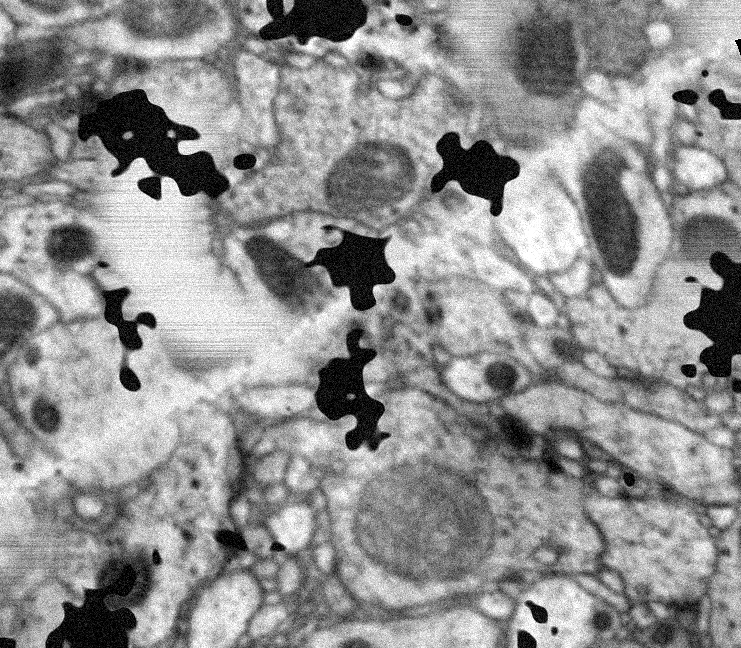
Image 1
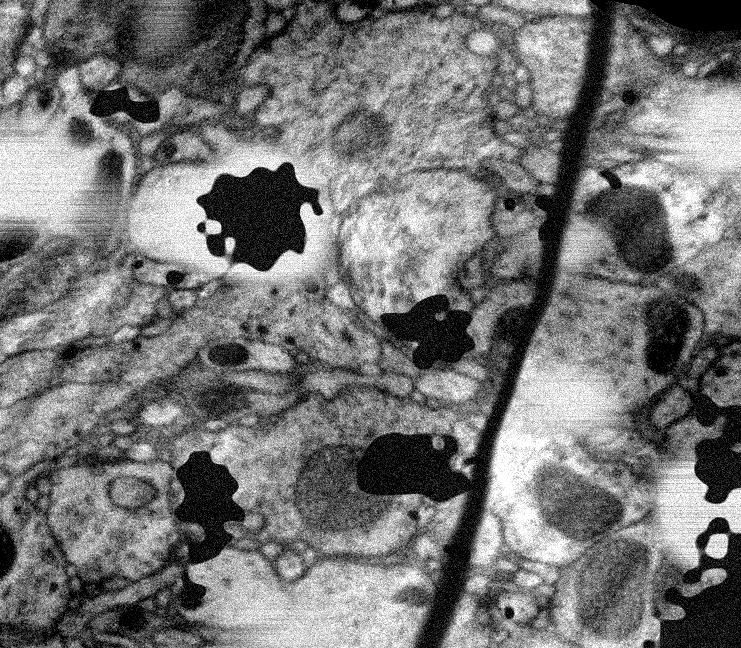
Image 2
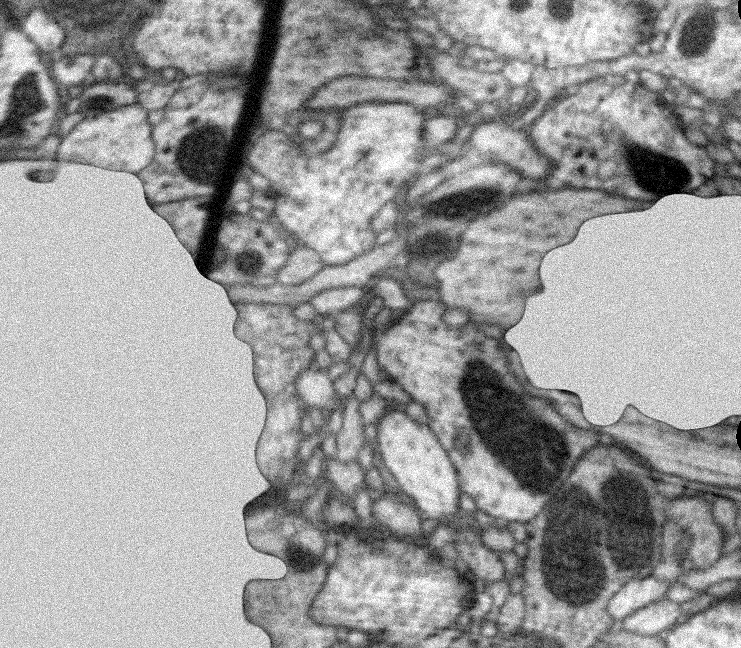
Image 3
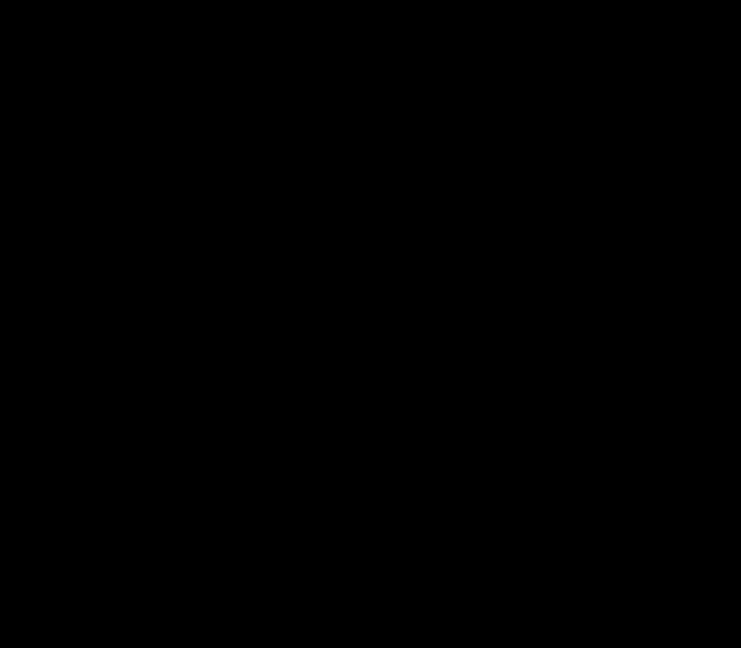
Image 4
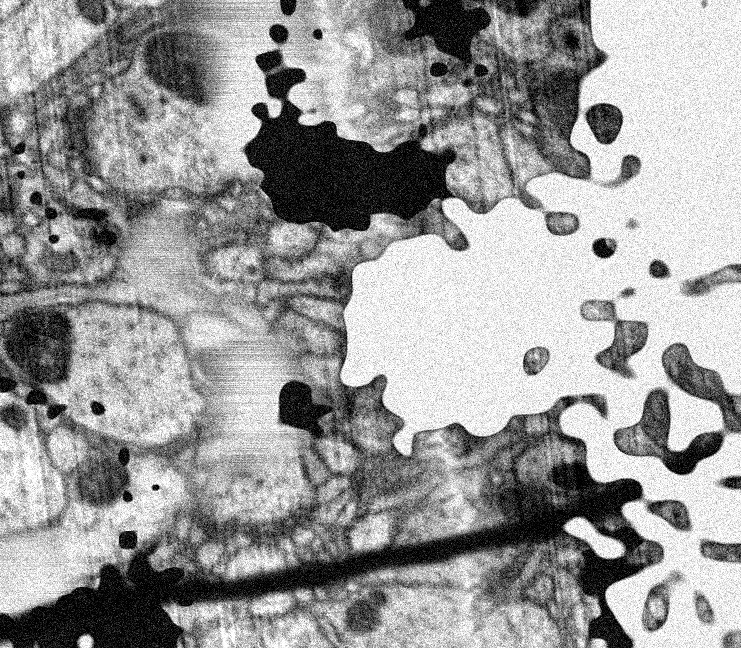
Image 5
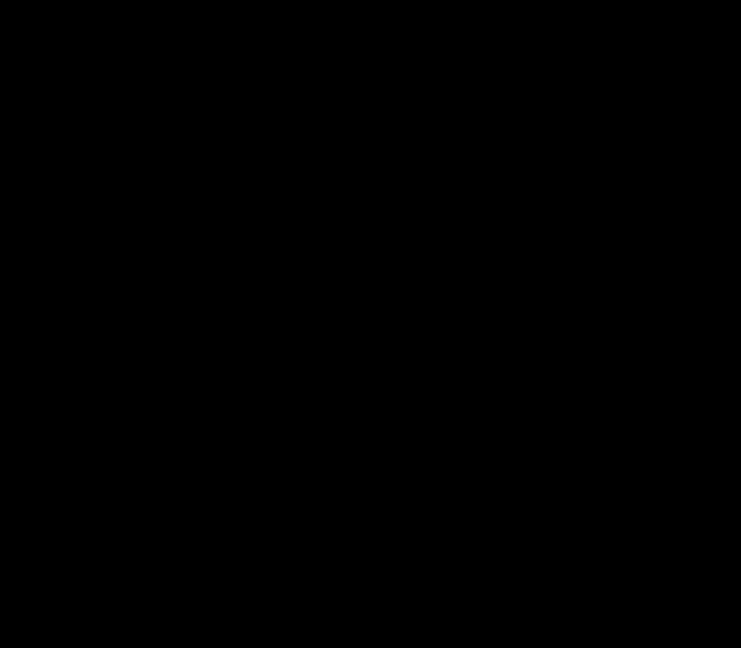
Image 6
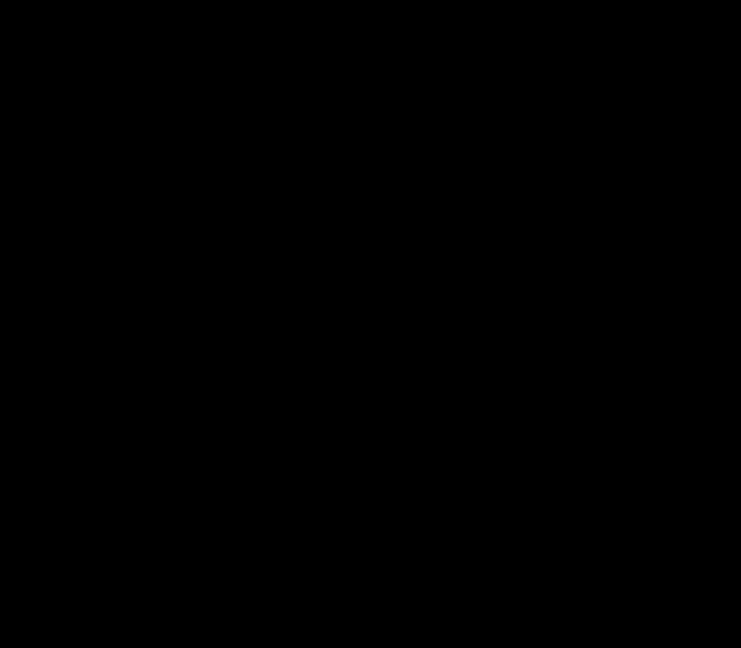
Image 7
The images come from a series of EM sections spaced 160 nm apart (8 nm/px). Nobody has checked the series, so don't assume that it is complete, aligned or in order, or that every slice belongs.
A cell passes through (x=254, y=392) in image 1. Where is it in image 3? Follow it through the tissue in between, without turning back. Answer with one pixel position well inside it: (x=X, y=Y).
(x=331, y=302)

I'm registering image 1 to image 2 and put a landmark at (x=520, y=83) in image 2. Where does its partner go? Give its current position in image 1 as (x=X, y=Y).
(x=241, y=126)

